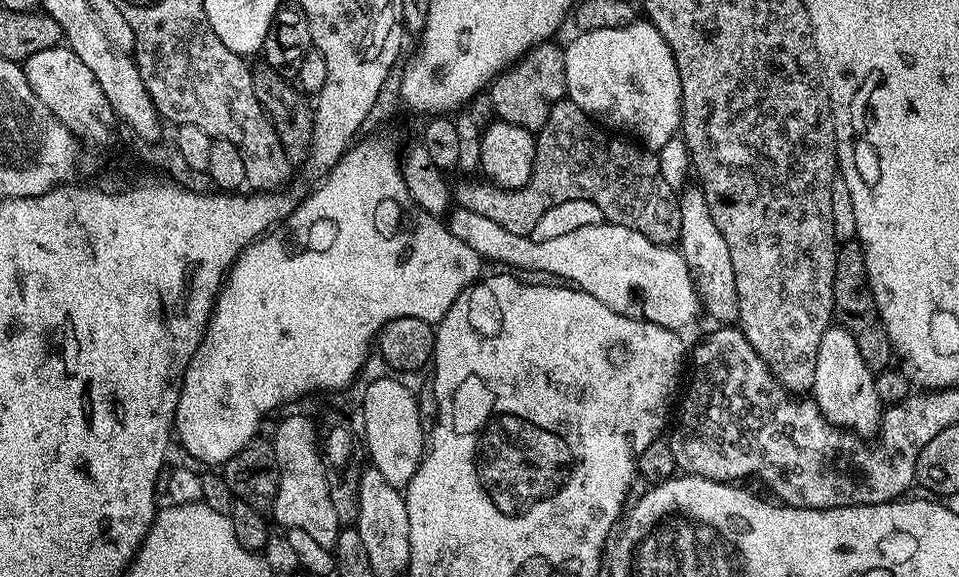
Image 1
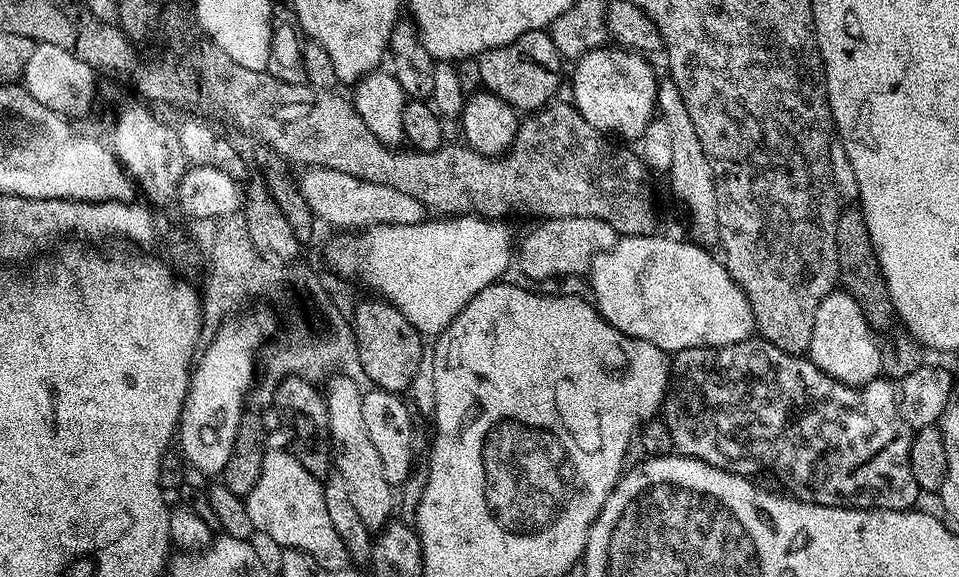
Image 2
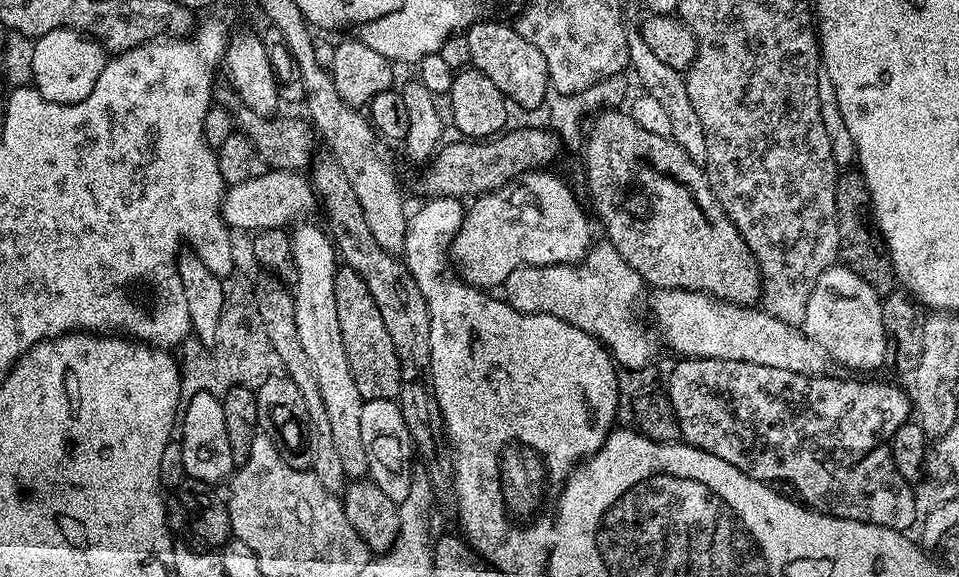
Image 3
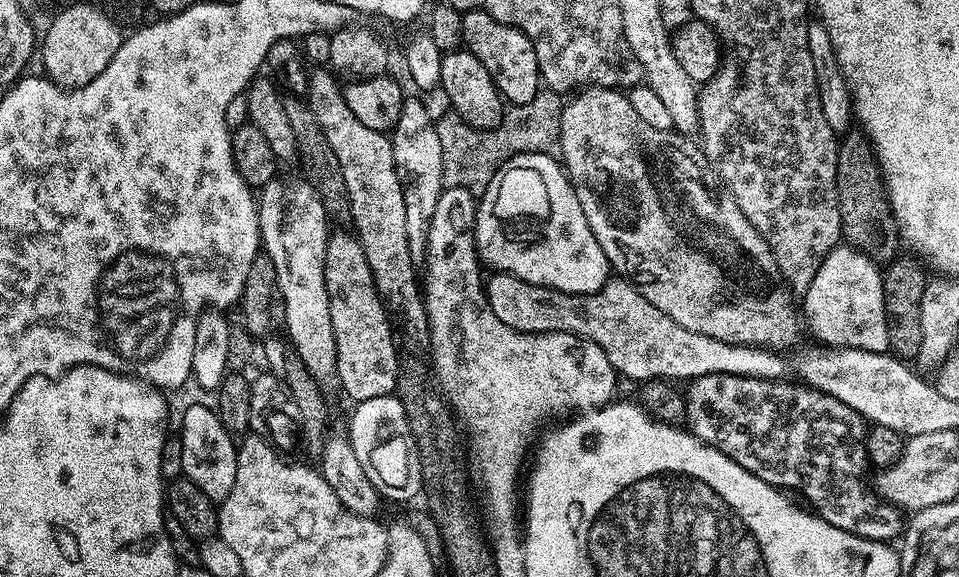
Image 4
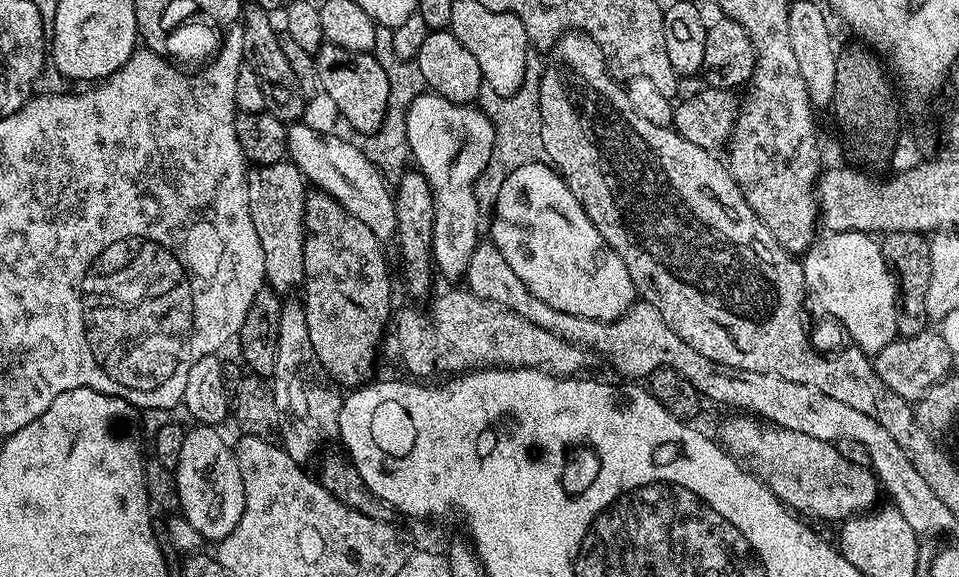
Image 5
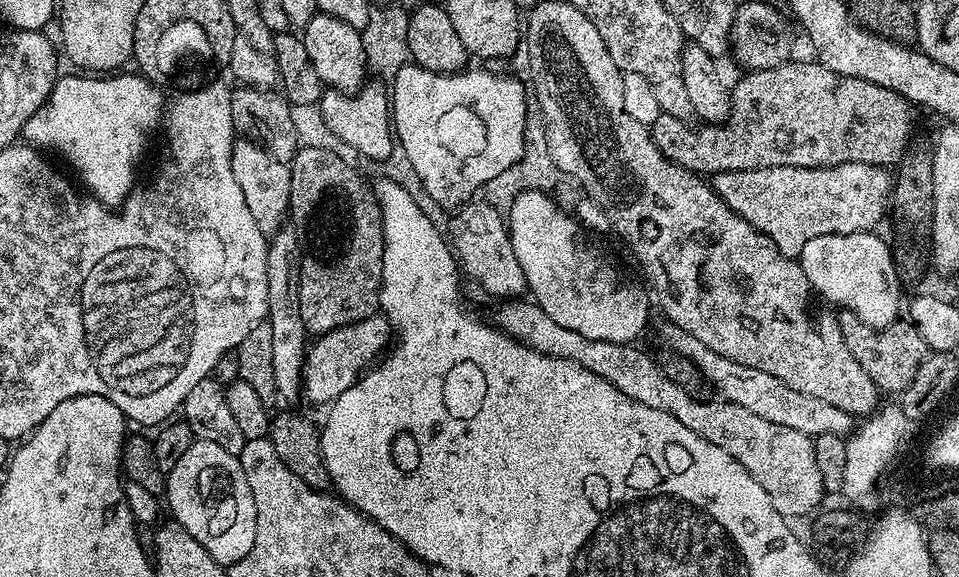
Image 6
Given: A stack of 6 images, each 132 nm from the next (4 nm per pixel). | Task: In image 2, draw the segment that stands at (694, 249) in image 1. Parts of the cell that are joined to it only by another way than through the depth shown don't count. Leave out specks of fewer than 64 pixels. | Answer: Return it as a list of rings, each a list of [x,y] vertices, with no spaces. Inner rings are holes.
[[[664,78],[656,86],[656,111],[659,119],[666,122],[670,130],[672,155],[666,179],[672,183],[672,192],[678,203],[688,215],[688,232],[695,243],[701,246],[712,246],[719,241],[718,230],[718,194],[714,186],[714,170],[710,170],[710,158],[702,150],[702,138],[698,138],[698,129],[690,119],[690,110],[682,102],[682,90],[671,78]]]

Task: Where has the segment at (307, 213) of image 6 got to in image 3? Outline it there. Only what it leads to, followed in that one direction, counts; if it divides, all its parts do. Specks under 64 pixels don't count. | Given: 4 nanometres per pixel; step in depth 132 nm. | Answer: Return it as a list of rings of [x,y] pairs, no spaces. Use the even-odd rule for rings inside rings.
[[[346,266],[336,269],[334,302],[338,305],[338,326],[342,330],[342,346],[346,346],[346,362],[350,362],[350,374],[354,374],[360,399],[396,400],[402,383],[396,347],[390,342],[390,334],[386,334],[386,322],[382,322],[382,314],[378,314],[366,282]]]

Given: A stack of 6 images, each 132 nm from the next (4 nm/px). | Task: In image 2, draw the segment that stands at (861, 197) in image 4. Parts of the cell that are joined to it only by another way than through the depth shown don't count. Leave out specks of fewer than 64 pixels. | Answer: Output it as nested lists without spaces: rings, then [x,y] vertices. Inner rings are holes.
[[[848,206],[841,211],[836,223],[836,245],[838,246],[839,283],[843,291],[850,293],[854,302],[862,310],[866,322],[877,334],[888,332],[892,323],[897,323],[896,307],[890,298],[890,290],[886,286],[886,278],[880,269],[874,246],[870,242],[870,230],[866,230],[864,214],[859,207]]]

